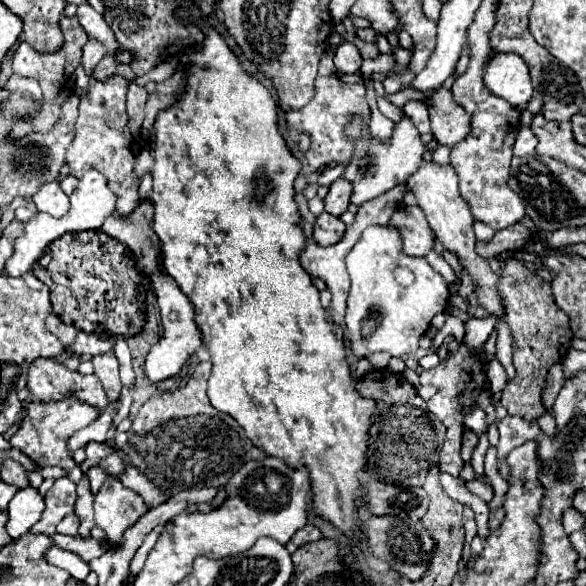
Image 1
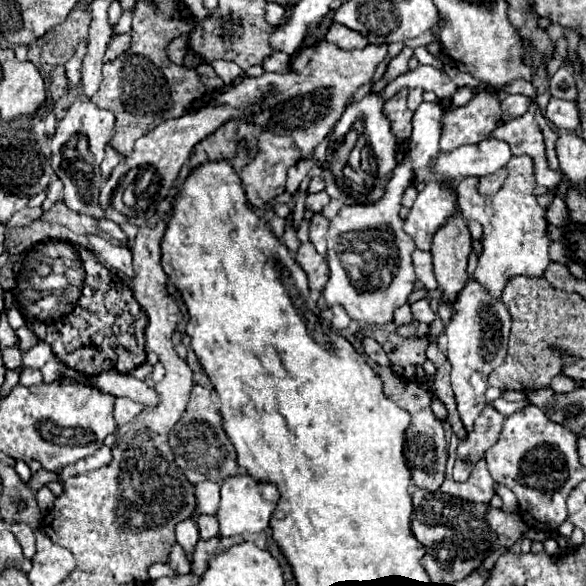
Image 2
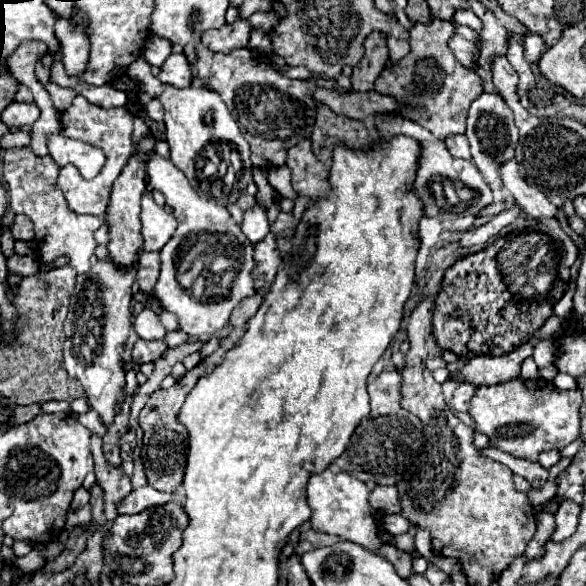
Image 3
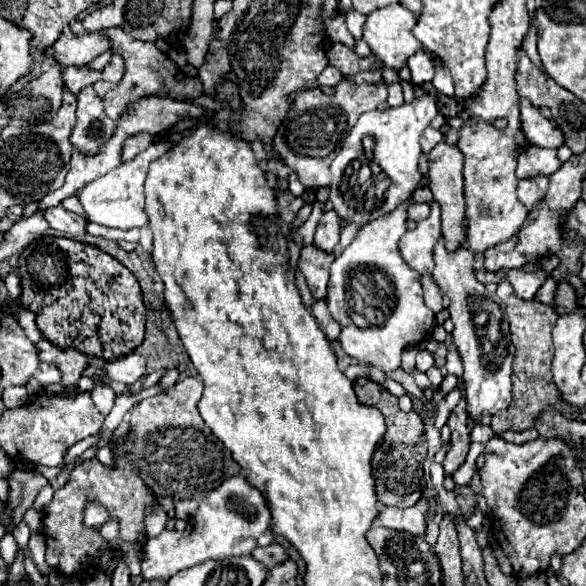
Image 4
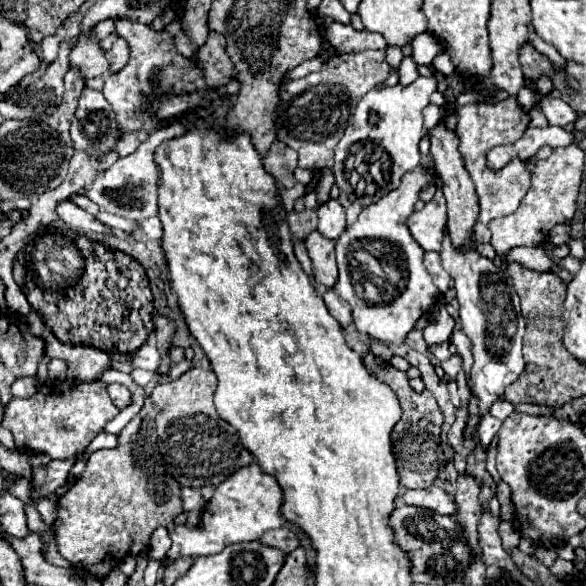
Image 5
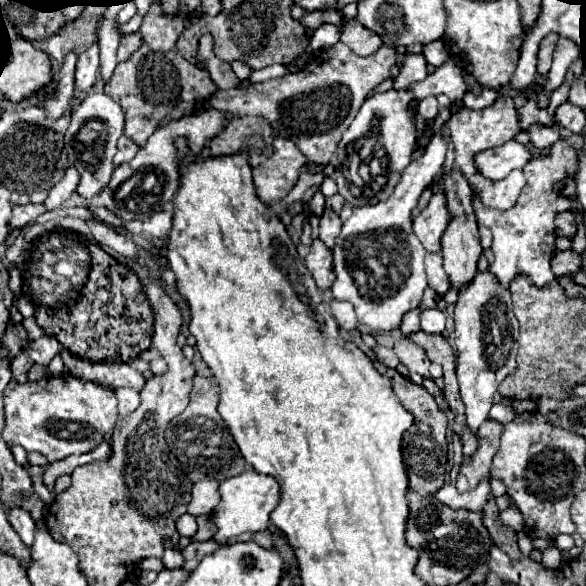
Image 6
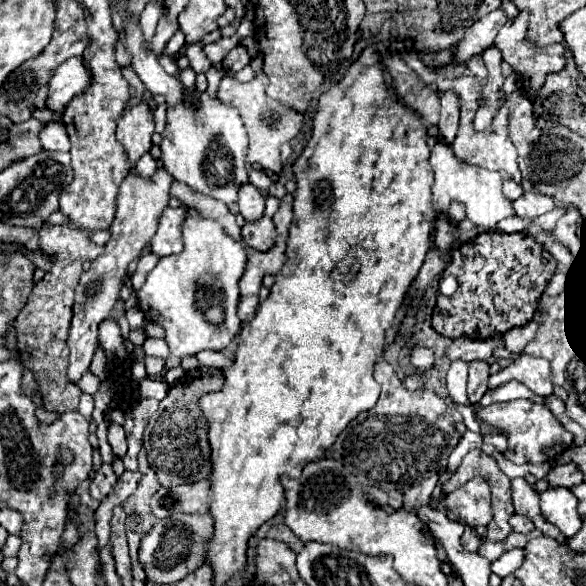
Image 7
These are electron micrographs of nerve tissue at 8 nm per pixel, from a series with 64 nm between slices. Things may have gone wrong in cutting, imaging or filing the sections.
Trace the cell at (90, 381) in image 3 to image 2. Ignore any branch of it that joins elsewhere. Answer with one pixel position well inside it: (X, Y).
(478, 344)

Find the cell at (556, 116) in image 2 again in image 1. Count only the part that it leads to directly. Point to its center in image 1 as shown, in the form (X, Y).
(506, 75)

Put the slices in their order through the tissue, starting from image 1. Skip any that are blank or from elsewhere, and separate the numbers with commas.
1, 7, 4, 5, 3, 6, 2

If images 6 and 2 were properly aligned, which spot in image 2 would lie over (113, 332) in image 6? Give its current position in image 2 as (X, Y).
(107, 338)

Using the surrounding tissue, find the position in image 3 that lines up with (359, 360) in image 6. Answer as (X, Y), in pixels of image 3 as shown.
(226, 360)

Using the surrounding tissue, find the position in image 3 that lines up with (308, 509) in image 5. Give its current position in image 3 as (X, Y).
(277, 509)

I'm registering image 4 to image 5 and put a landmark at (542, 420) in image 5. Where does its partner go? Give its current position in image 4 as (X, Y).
(528, 446)

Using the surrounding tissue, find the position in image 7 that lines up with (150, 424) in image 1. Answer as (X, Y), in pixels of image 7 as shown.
(435, 424)

